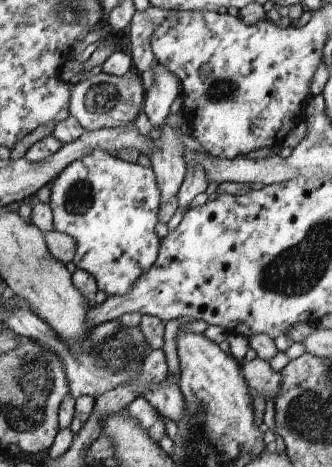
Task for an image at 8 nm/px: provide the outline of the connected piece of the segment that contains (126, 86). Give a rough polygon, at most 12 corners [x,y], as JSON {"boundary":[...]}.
{"boundary":[[101,72],[71,86],[69,109],[87,131],[133,124],[140,75]]}

